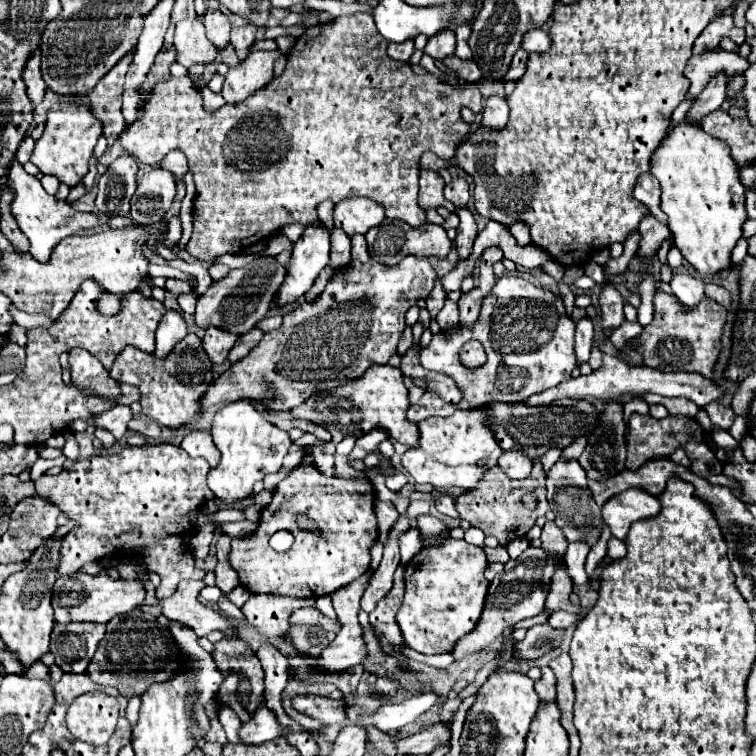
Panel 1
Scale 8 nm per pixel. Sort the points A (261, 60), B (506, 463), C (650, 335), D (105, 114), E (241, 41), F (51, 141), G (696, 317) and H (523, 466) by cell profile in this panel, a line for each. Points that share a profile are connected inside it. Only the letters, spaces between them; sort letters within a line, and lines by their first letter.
A
B H
C G
D
E
F

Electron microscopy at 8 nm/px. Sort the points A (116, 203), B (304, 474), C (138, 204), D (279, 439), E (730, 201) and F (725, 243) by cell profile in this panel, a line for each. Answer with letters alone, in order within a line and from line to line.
A
B
C
D
E F

